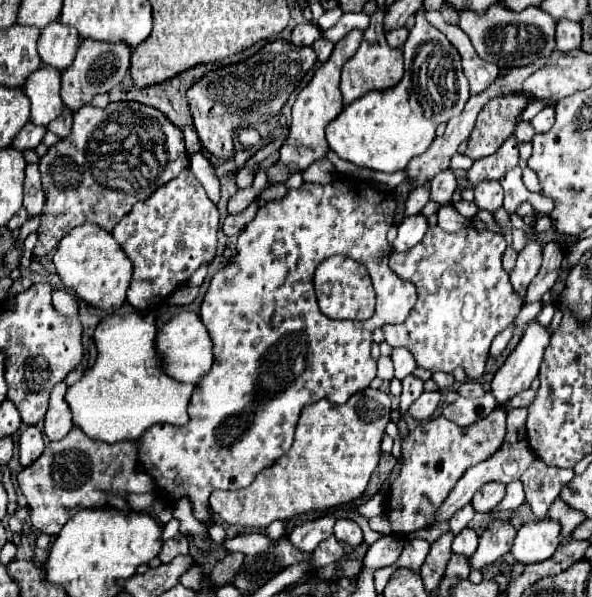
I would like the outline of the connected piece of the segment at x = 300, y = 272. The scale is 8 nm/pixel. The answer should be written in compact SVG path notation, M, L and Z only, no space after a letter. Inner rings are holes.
M335 180L333 184L327 184L327 186L319 186L319 184L303 184L299 190L289 190L285 198L281 200L271 200L267 202L265 206L261 206L253 218L253 222L249 222L249 226L245 226L245 230L239 234L239 242L237 242L237 254L233 258L233 262L225 268L221 268L215 278L211 280L211 286L209 286L209 292L207 296L203 298L203 304L201 304L201 322L205 324L209 336L211 336L211 342L213 342L213 366L207 374L201 376L201 380L195 384L195 390L193 390L193 396L189 400L189 424L185 426L171 426L171 428L157 428L157 426L151 426L139 440L137 440L137 456L139 456L139 466L155 480L155 486L157 486L157 492L163 492L167 498L167 502L173 506L177 504L177 498L183 498L187 496L191 500L191 506L193 506L193 516L207 524L211 520L211 510L209 510L209 494L213 490L241 490L245 486L249 486L253 482L253 478L269 468L275 460L279 460L291 446L293 446L293 432L295 432L295 426L297 426L297 420L301 416L301 410L307 406L307 404L313 404L317 400L329 400L329 402L335 402L335 404L343 404L347 402L355 392L359 390L365 390L371 380L375 378L377 374L377 362L375 358L371 356L371 344L373 344L373 332L375 328L381 328L385 324L401 324L405 322L405 318L409 316L409 312L413 310L415 306L415 300L417 300L417 292L413 288L411 282L407 280L401 280L397 274L393 274L393 270L389 270L387 266L387 260L389 260L389 254L391 254L391 246L387 242L387 230L391 228L393 224L393 218L395 218L395 200L391 196L383 196L381 192L375 192L373 188L369 186L361 186L359 188L359 182L351 182L351 180ZM331 254L349 254L349 258L361 262L367 270L369 270L369 276L373 280L373 288L375 288L375 294L377 294L377 306L375 306L375 314L373 318L365 320L365 322L349 322L349 320L329 320L325 314L321 314L319 306L317 306L317 298L315 298L315 292L313 292L313 284L311 284L311 278L313 278L313 272L315 268L325 260L329 258Z

